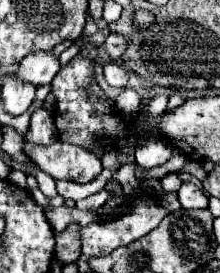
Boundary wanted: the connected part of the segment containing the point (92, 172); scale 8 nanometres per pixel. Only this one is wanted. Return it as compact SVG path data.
M54 141L46 147L34 147L24 143L26 155L54 179L66 179L74 183L88 183L96 179L102 171L100 159L78 145Z

